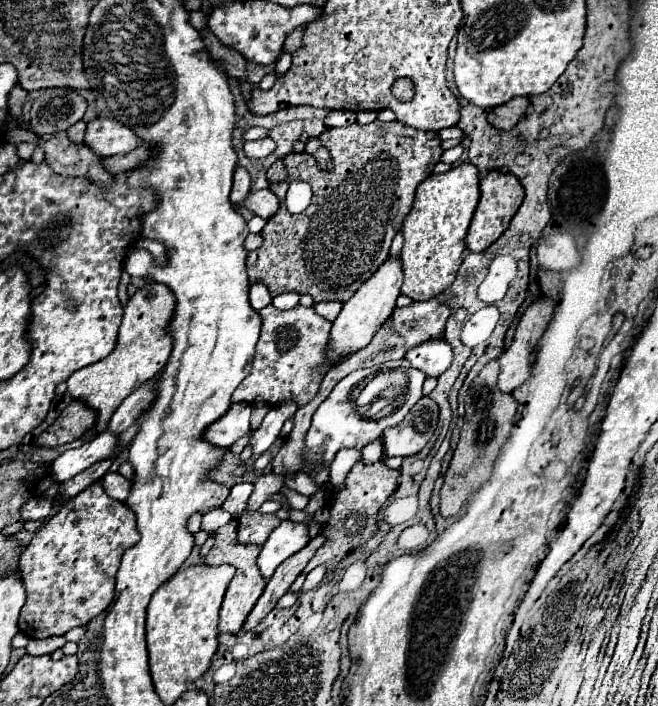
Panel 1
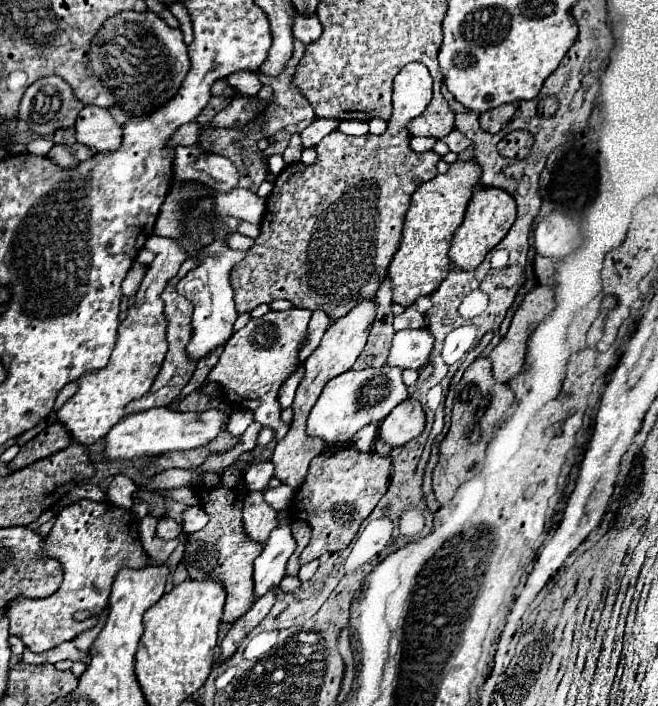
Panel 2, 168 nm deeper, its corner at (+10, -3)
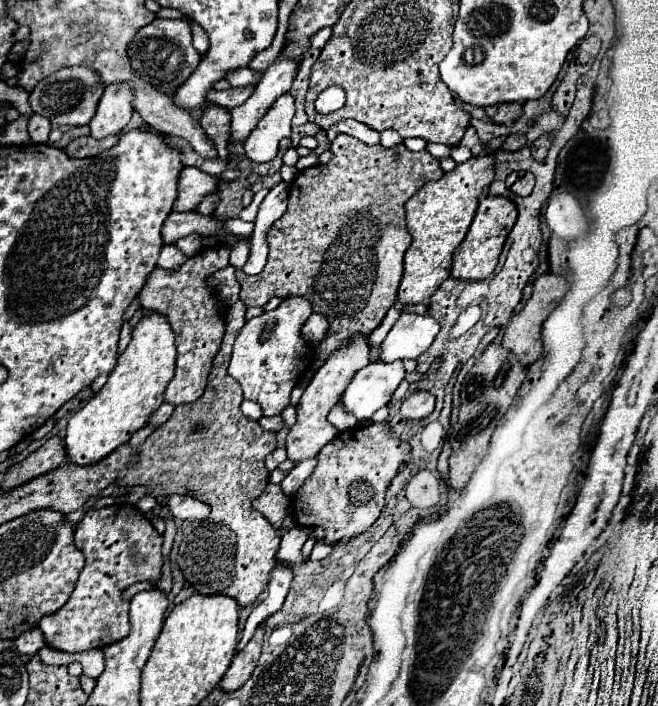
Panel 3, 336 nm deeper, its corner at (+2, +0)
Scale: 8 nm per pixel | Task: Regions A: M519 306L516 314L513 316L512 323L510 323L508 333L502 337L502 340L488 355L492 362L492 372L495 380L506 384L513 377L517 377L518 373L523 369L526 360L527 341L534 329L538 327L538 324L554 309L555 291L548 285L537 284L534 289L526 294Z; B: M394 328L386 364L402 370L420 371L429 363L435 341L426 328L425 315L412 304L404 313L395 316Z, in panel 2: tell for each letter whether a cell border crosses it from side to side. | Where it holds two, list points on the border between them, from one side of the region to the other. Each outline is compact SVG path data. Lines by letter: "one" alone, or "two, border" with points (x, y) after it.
A: one
B: two, border (425, 328), (406, 328), (395, 332)

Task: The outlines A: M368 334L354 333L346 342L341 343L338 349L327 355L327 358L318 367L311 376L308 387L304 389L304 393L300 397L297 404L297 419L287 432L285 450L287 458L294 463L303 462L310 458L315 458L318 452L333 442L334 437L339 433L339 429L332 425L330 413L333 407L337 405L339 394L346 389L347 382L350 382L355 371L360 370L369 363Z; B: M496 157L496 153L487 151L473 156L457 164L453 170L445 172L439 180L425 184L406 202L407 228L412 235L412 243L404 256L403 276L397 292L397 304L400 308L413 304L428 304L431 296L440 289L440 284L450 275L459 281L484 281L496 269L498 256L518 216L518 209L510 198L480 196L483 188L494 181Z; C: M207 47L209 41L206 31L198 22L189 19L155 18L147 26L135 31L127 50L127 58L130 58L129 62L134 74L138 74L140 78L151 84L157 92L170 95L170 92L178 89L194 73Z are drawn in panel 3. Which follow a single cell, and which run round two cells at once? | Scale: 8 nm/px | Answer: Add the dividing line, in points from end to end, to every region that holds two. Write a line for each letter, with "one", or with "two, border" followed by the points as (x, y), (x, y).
A: one
B: two, border (481, 198), (478, 201), (463, 240), (453, 253), (451, 274)
C: two, border (187, 20), (192, 34), (192, 45), (201, 54)

